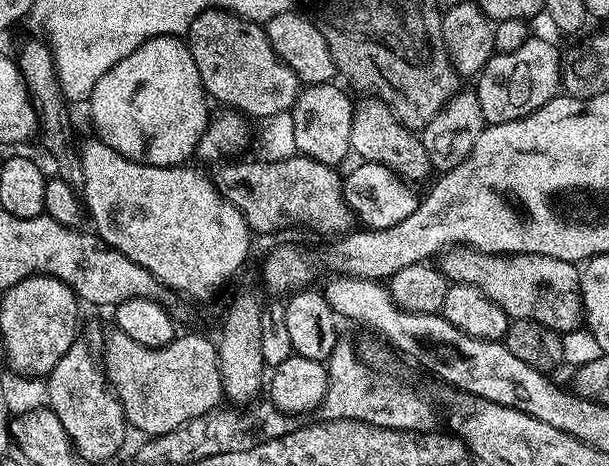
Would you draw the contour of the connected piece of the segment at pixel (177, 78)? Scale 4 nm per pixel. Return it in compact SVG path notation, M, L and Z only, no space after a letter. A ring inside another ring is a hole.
M161 36L146 40L137 50L130 52L130 56L126 56L126 60L118 60L118 64L114 64L114 68L110 68L110 72L106 72L94 84L90 95L91 102L92 122L96 125L97 132L100 133L97 134L99 141L105 142L110 148L117 150L124 158L128 158L132 162L141 162L147 166L179 166L187 163L189 161L187 158L199 148L200 141L205 141L210 125L210 113L208 114L210 99L204 92L202 76L198 76L198 68L194 64L194 56L188 50L187 41L176 36Z

